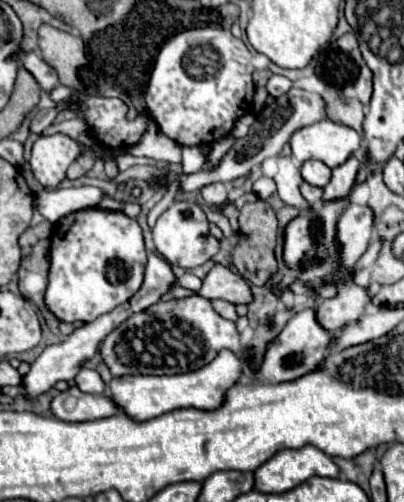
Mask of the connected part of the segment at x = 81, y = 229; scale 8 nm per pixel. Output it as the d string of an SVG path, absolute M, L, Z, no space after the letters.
M99 208L61 218L51 236L47 308L65 322L91 322L127 302L143 284L147 252L137 220Z

